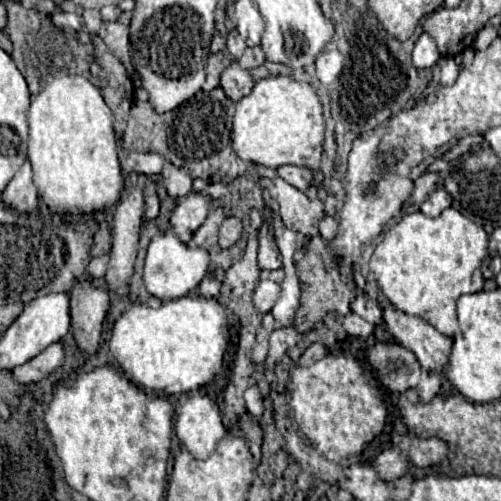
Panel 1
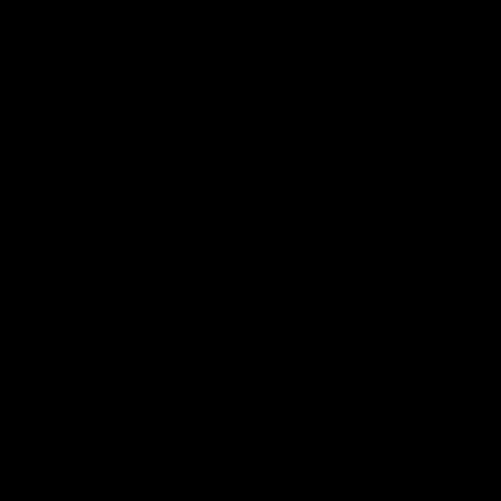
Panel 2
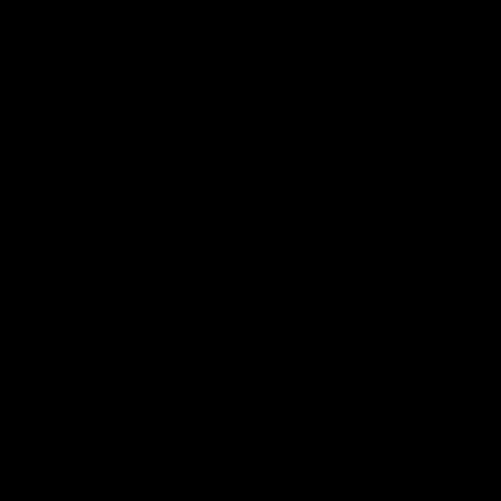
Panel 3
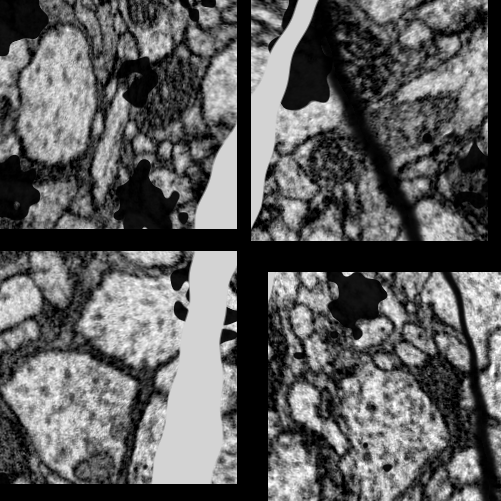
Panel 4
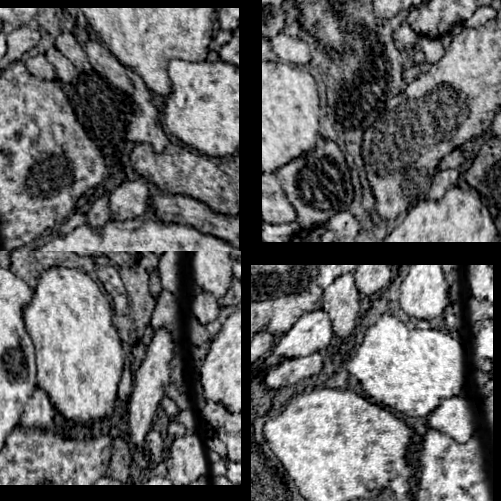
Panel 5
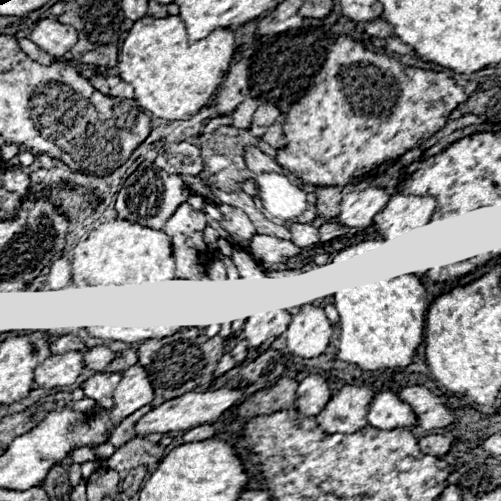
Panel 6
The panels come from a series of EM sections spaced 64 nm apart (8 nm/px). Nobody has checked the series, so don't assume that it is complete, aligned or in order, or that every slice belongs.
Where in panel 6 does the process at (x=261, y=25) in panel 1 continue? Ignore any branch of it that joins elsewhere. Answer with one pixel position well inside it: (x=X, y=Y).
(x=60, y=370)

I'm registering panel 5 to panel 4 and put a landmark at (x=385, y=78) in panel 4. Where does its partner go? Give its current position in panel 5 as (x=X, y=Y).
(x=392, y=76)

